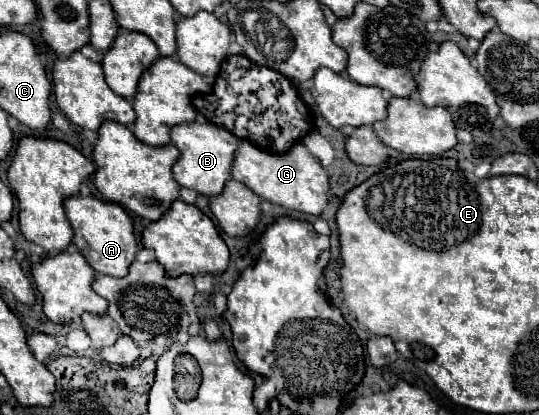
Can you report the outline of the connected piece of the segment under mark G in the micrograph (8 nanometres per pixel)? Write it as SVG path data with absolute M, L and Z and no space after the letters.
M240 140L238 156L234 156L234 168L230 168L230 174L234 180L246 184L260 198L266 198L272 204L302 210L308 214L320 214L330 196L326 170L300 142L296 142L284 154L272 154L272 152L260 150L248 140Z

